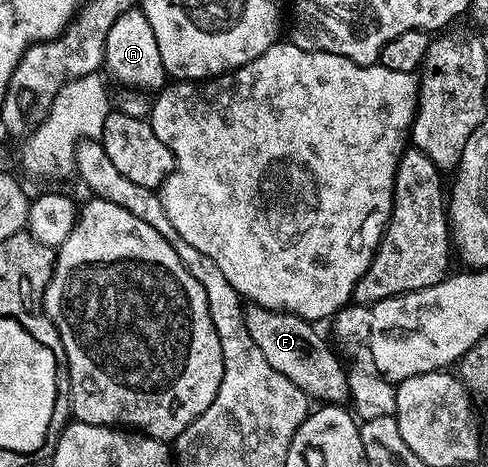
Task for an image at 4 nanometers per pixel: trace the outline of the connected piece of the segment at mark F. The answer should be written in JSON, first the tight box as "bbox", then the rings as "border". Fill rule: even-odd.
{"bbox":[244,304,349,405],"border":[[[257,304],[245,307],[244,321],[246,330],[250,330],[250,338],[254,338],[254,346],[262,350],[266,362],[270,362],[278,374],[286,374],[286,378],[290,378],[290,382],[294,382],[294,386],[298,386],[313,401],[343,405],[349,399],[349,375],[344,372],[335,354],[328,349],[327,342],[316,333],[317,325],[313,321]]]}

